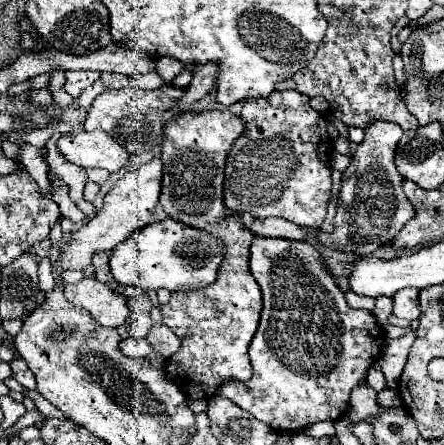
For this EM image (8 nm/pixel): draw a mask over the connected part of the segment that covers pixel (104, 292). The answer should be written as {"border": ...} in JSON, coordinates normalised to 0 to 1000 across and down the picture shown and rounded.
{"border":[[[187,625],[173,643],[151,638],[146,665],[169,692],[205,701],[205,710],[232,737],[268,737],[295,710],[282,665],[259,661],[250,647],[209,625]]]}

